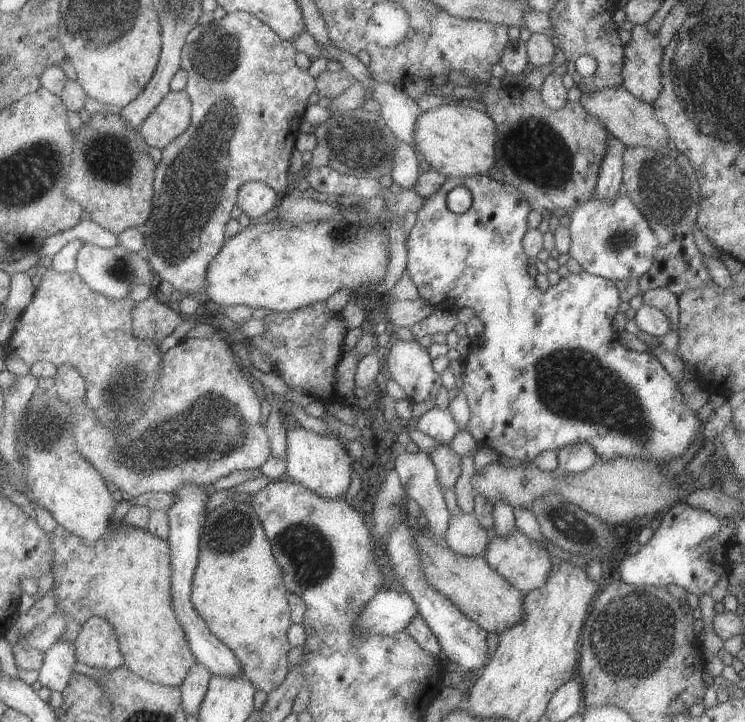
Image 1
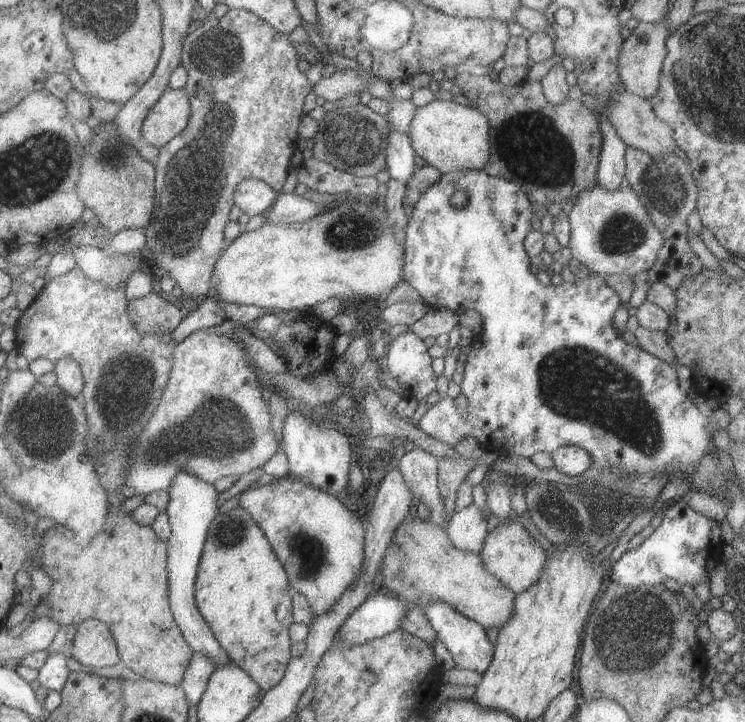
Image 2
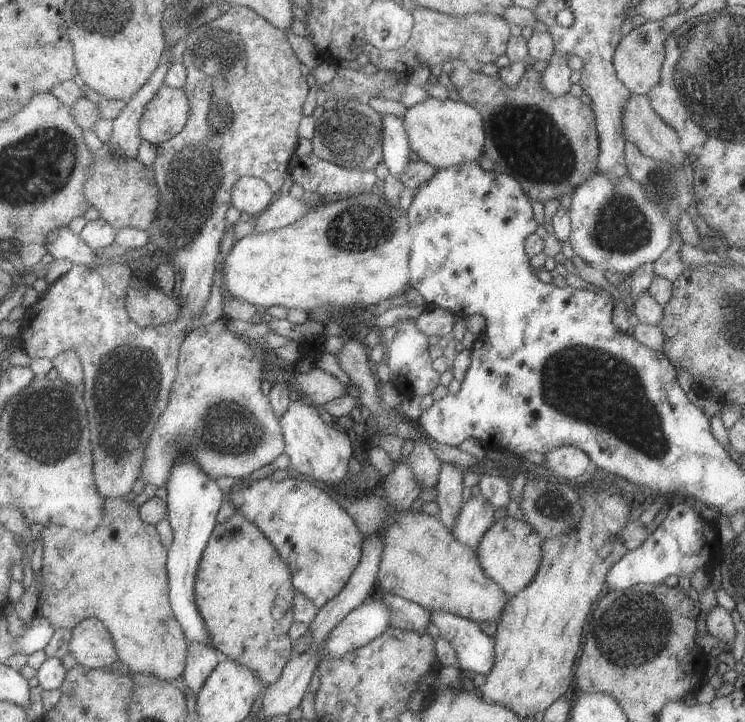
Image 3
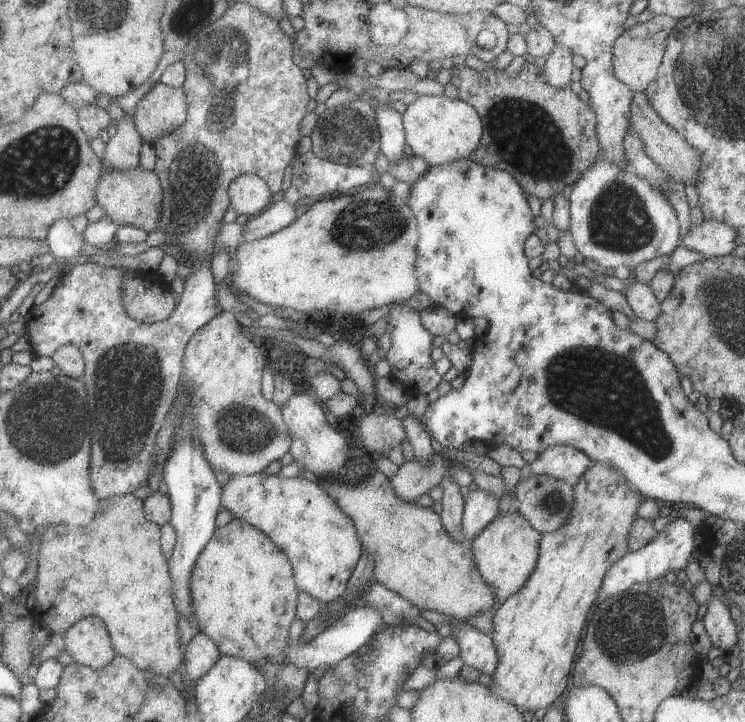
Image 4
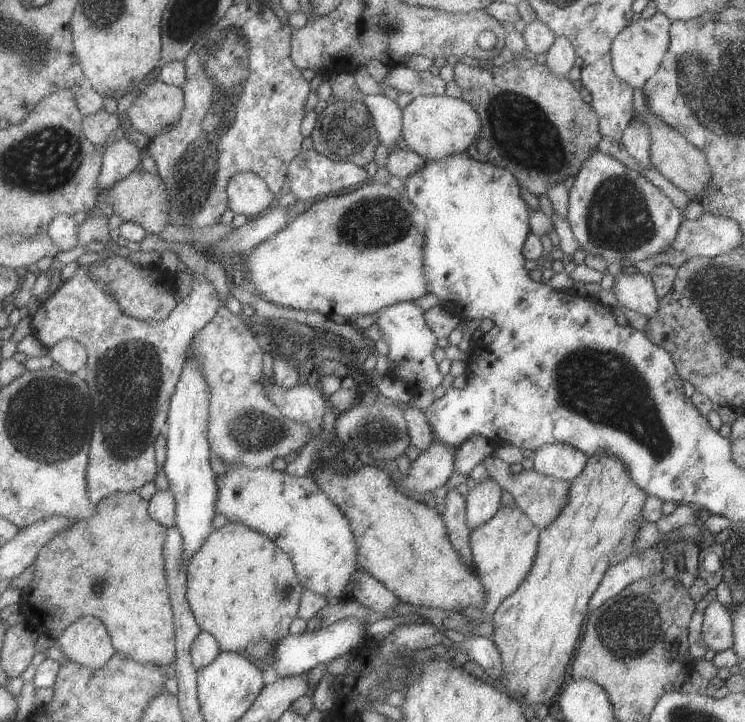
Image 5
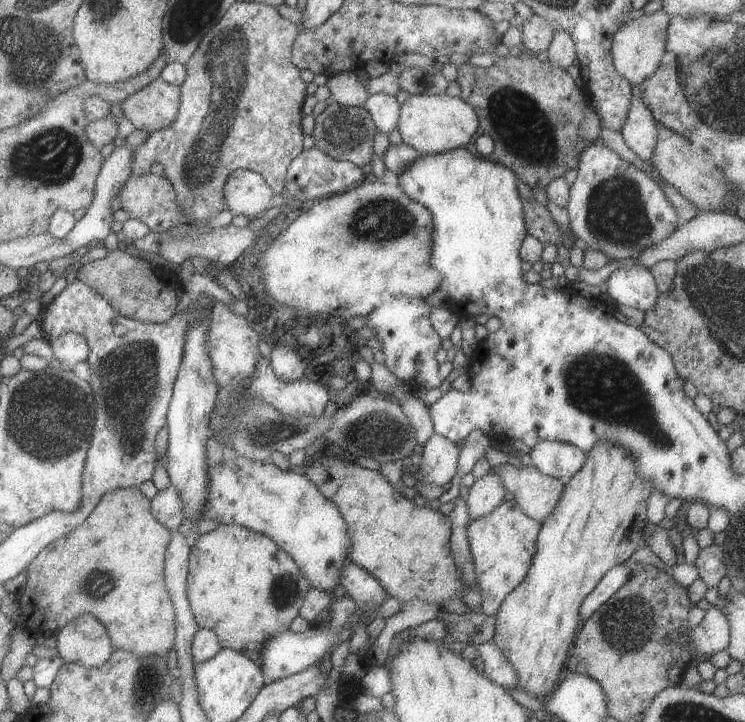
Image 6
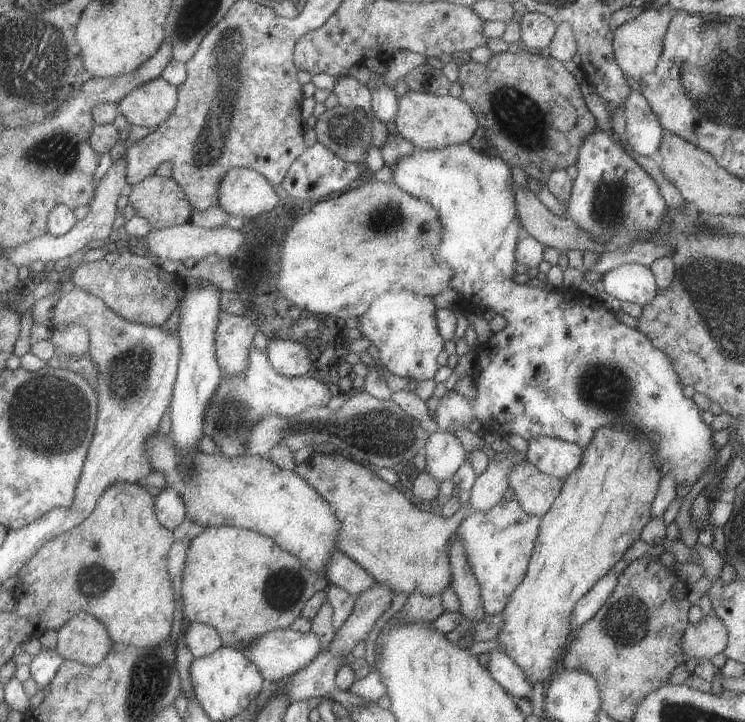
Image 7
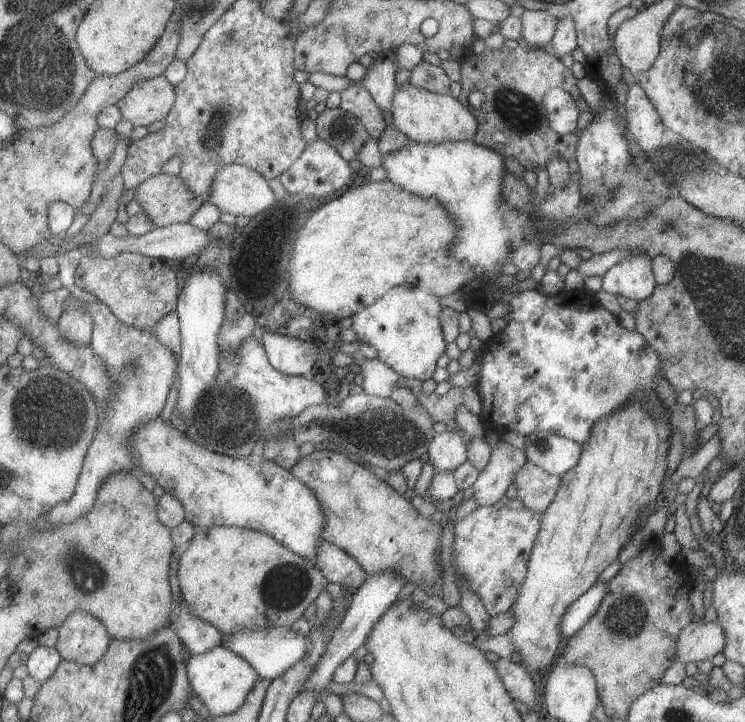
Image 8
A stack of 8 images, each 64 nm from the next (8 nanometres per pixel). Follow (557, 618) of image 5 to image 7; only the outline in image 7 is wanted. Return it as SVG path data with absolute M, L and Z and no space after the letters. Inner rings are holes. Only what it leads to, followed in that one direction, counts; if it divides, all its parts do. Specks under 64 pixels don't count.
M606 425L596 430L590 444L585 446L582 462L565 478L550 510L541 516L539 535L532 551L528 572L524 580L510 595L503 610L504 626L498 640L506 653L528 677L533 686L541 682L546 686L555 675L556 666L562 663L568 642L573 635L570 624L574 605L608 571L619 562L631 544L641 538L641 530L651 519L650 508L658 494L661 466L653 455L657 450L648 437L637 437L624 425Z

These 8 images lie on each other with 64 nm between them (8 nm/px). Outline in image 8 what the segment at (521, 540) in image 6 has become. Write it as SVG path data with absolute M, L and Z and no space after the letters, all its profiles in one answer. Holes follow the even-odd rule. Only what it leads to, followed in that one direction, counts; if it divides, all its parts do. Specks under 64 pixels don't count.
M506 495L493 505L478 507L454 524L452 564L456 566L463 582L480 597L491 617L511 610L516 602L517 594L528 574L527 566L540 527L541 514L538 511L529 509L520 498L510 499Z

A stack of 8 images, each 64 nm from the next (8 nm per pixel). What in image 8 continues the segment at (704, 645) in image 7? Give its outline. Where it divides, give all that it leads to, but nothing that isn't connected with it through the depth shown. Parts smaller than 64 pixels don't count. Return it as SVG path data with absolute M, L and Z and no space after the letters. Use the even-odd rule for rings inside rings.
M692 621L678 635L675 660L682 664L711 660L725 647L725 634L718 622Z

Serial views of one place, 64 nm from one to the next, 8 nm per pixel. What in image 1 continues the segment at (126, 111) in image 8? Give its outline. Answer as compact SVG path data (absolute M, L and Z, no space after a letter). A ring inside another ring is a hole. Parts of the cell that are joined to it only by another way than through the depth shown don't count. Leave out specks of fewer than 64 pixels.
M168 91L158 106L144 119L138 134L148 146L163 149L174 137L183 133L191 121L191 102L188 93L184 91Z

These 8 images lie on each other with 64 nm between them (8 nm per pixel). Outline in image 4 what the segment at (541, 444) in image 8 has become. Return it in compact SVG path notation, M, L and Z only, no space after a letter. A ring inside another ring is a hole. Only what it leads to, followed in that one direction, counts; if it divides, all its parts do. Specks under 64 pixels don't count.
M572 445L549 446L531 463L531 472L573 483L592 465L593 460Z

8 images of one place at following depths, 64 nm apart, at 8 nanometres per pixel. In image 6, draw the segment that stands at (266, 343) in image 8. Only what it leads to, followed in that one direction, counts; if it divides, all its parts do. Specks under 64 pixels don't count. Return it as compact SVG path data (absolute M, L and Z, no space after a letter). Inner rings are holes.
M298 343L292 345L276 345L269 358L273 371L284 382L292 382L304 378L306 363L298 353Z

